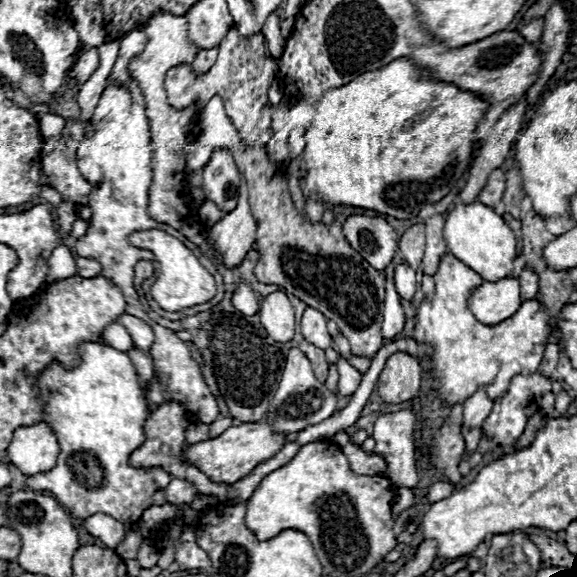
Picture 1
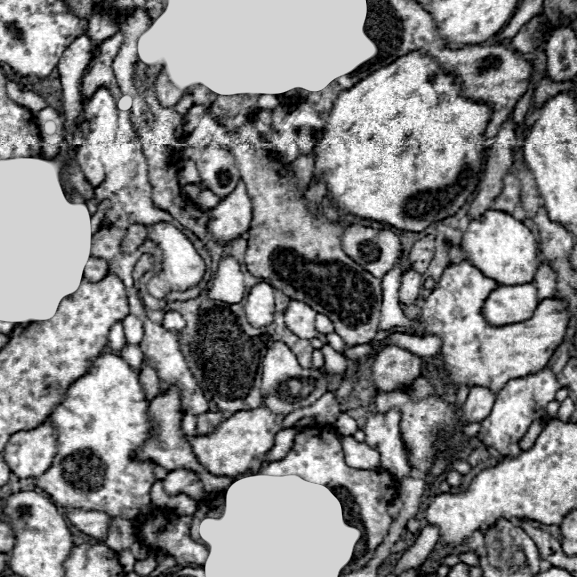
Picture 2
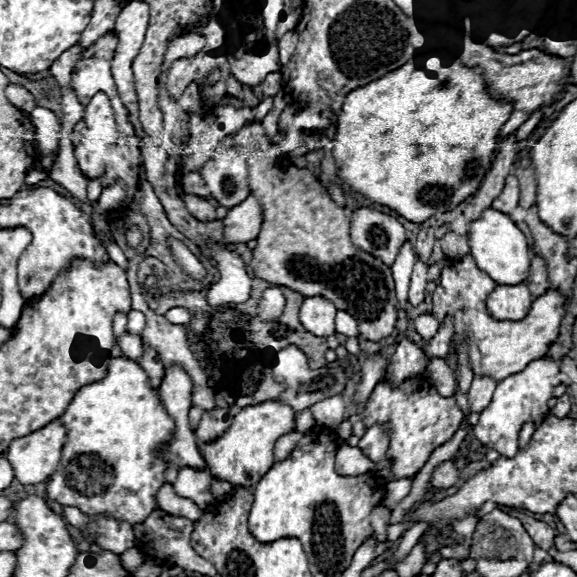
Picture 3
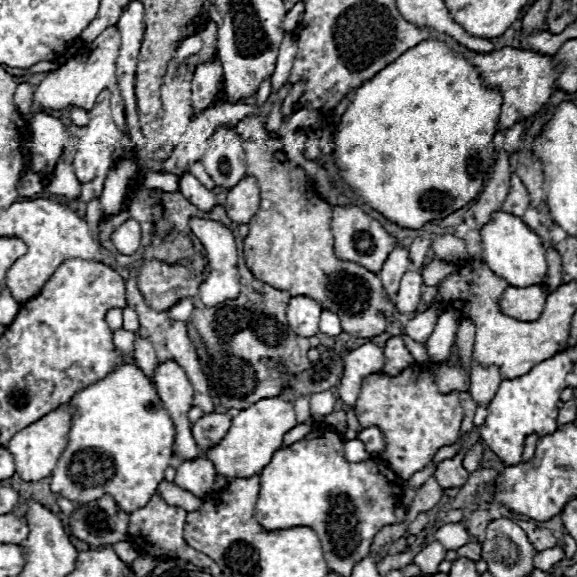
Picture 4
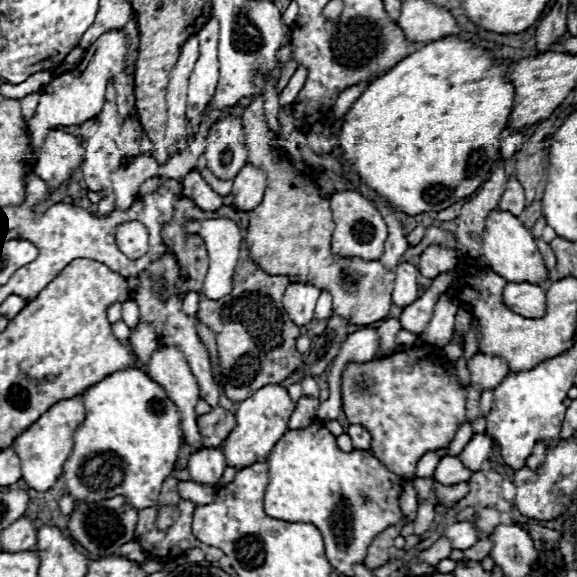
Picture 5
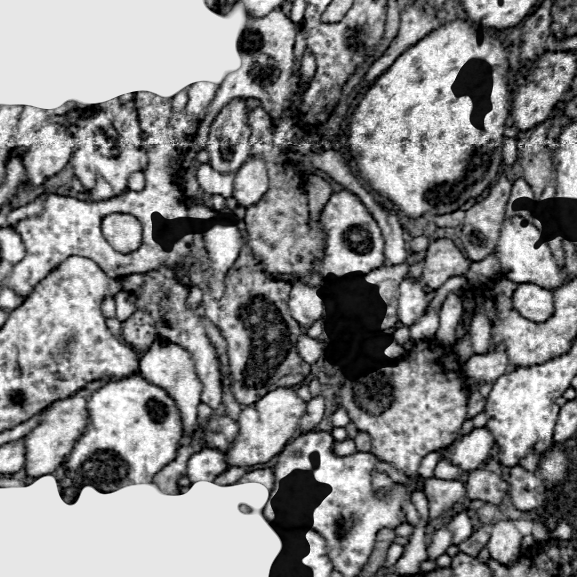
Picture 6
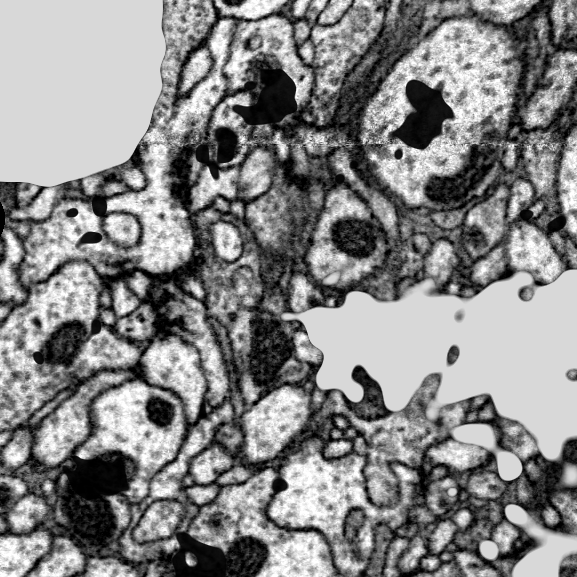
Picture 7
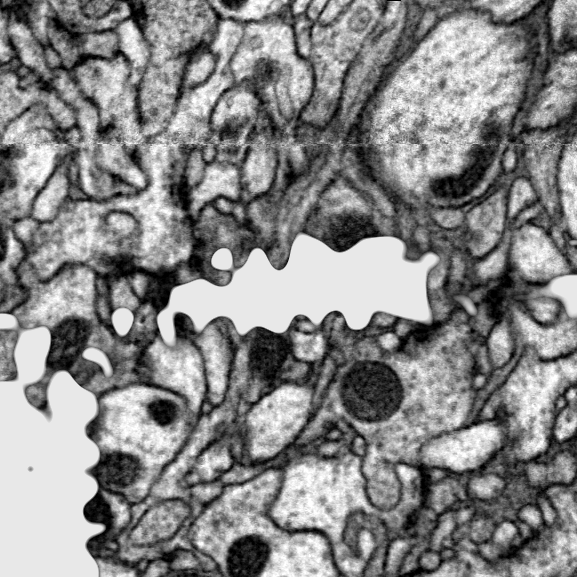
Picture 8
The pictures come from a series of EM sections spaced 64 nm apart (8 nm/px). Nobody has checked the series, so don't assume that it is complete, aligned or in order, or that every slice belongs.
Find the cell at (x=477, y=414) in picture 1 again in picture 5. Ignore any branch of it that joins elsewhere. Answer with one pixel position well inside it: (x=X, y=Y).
(x=486, y=369)

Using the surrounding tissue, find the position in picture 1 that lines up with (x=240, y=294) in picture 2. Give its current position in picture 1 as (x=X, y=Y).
(x=255, y=304)

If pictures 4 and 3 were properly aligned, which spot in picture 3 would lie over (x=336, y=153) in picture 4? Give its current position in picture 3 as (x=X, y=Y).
(x=342, y=152)

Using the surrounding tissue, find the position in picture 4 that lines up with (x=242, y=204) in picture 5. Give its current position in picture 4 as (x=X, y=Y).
(x=240, y=207)

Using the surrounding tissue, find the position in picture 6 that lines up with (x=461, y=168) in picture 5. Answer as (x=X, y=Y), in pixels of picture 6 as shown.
(x=462, y=170)

